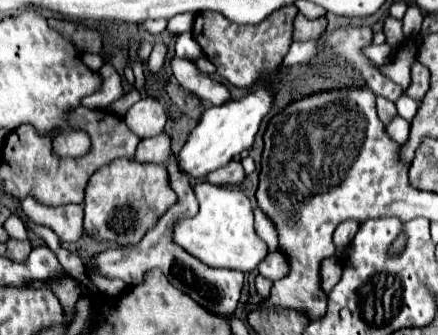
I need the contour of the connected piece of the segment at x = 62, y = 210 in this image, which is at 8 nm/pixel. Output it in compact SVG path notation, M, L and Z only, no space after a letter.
M25 199L21 207L33 223L53 229L61 241L75 243L83 235L83 207L81 205L45 207L33 199Z

